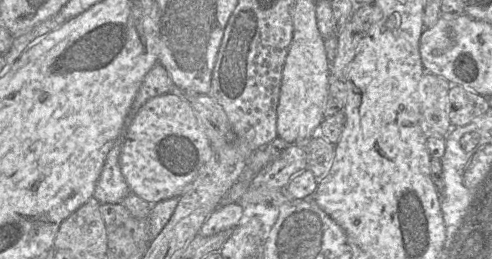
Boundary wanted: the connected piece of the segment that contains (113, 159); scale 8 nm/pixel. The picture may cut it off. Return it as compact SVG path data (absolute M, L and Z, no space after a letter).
M119 141L110 149L96 181L94 198L99 203L122 203L130 193L119 164Z

